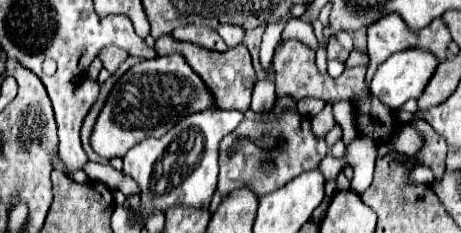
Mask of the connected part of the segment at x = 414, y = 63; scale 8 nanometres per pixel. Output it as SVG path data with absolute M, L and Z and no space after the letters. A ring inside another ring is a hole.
M408 49L400 51L392 57L388 57L384 63L378 65L372 81L370 81L370 91L390 109L400 109L404 101L408 99L418 99L420 93L424 91L428 79L432 77L434 69L438 65L438 59L432 53L426 53L424 49Z

